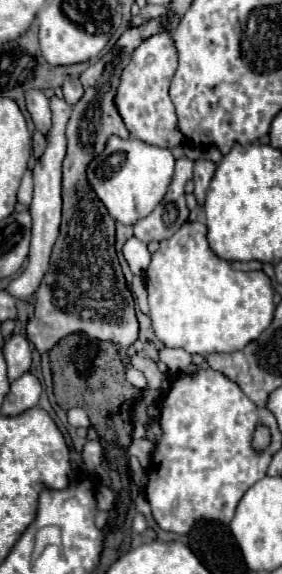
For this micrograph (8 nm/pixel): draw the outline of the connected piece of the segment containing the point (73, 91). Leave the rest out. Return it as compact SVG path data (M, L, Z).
M69 75L69 77L65 79L65 83L63 83L63 95L65 95L65 101L67 101L69 105L75 105L75 103L81 99L83 87L81 87L81 81L79 81L77 75Z

